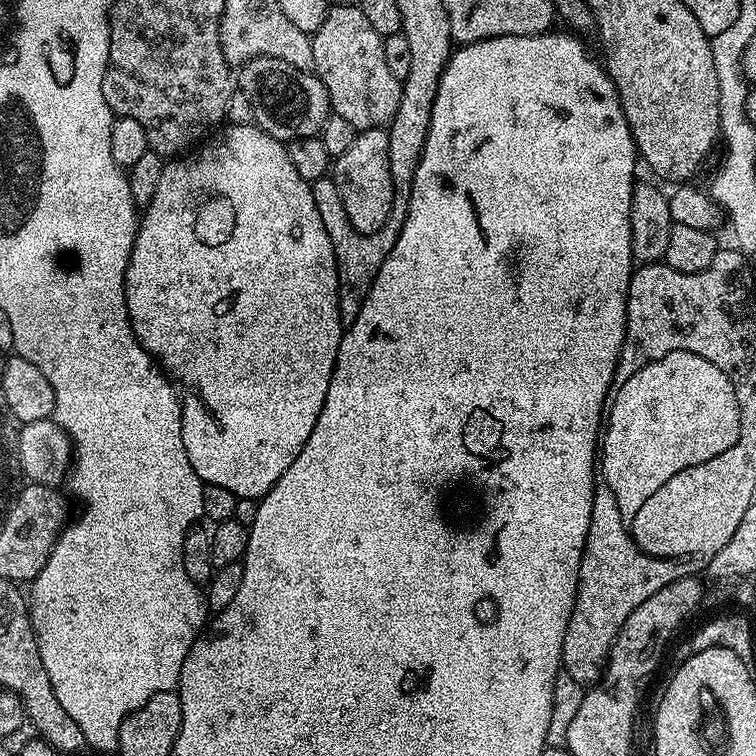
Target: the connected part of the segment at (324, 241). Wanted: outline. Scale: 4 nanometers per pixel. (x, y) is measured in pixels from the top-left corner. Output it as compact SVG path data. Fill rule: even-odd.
M255 123L228 124L227 126L221 127L211 138L205 139L195 150L189 151L179 158L169 159L167 163L165 163L164 169L162 170L162 178L158 181L158 190L154 190L154 198L150 198L150 202L143 209L142 215L138 220L136 241L132 247L130 262L124 275L124 304L128 307L128 317L132 323L132 329L136 335L137 342L152 355L153 361L155 361L159 367L163 368L165 373L167 373L181 389L184 387L189 388L192 392L196 392L196 396L187 397L185 395L182 400L180 410L182 446L186 446L186 458L190 458L190 466L194 466L194 474L198 474L198 478L204 481L205 484L223 486L226 490L230 490L230 494L234 494L242 500L259 501L260 497L265 496L265 494L272 489L274 482L278 482L278 478L282 478L282 474L286 474L290 462L294 462L294 458L298 458L302 446L306 446L306 438L310 438L310 430L314 430L314 422L318 422L318 414L322 414L322 402L326 402L326 390L330 386L330 378L332 377L334 362L338 354L338 346L340 345L340 337L342 335L339 287L340 283L338 282L338 274L336 273L336 259L334 258L334 250L330 246L330 234L326 234L322 217L318 215L318 206L314 206L312 185L309 181L302 178L302 174L298 174L298 170L294 170L294 166L290 162L290 154L288 153L285 141L266 134L263 130L256 127Z

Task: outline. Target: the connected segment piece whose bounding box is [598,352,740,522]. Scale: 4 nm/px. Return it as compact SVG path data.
M671 352L665 356L655 357L639 365L637 372L632 372L624 380L624 385L615 389L617 398L636 400L636 412L642 412L642 406L648 410L646 414L656 414L656 408L680 408L680 404L690 406L692 424L698 426L698 436L694 444L686 444L686 452L672 452L672 448L656 448L654 464L636 464L636 468L626 468L626 456L618 460L598 462L598 472L602 482L610 486L614 499L618 501L618 510L626 522L632 521L634 514L643 512L652 495L660 486L666 486L674 474L686 470L690 466L706 462L722 450L730 450L740 440L740 407L734 394L732 380L718 370L714 362L706 362L698 354L689 352Z

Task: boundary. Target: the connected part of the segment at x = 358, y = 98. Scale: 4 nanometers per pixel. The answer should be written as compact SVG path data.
M333 3L326 14L326 22L311 33L311 38L314 75L320 79L322 86L326 86L331 111L346 118L346 122L357 130L387 129L394 114L398 114L402 81L394 78L386 67L386 58L382 55L384 37L371 28L366 14L362 14L355 3Z

